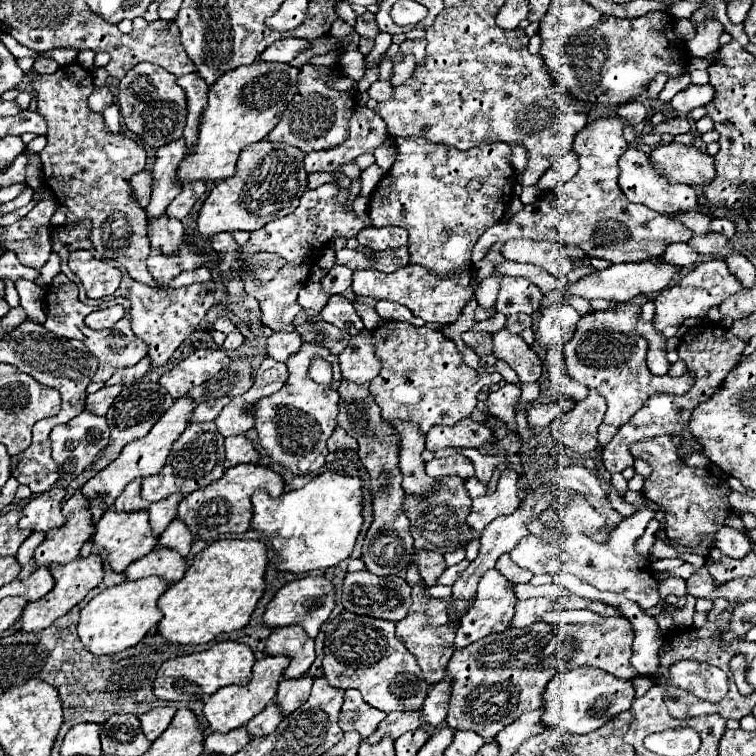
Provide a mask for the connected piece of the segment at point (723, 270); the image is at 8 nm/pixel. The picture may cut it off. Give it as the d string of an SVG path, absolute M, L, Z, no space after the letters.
M713 259L707 263L699 263L693 271L683 275L679 281L675 281L671 287L663 289L655 297L653 327L657 331L663 331L667 327L681 327L689 317L705 317L713 307L717 307L721 301L735 295L737 291L741 291L741 283L729 273L725 261Z

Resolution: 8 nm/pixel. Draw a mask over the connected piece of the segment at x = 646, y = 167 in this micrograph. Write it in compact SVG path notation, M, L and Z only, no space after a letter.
M629 147L621 159L619 159L619 187L625 193L625 197L633 203L643 203L649 209L657 211L657 213L677 213L677 209L699 209L697 207L697 195L695 189L689 185L675 185L671 181L667 181L649 161L649 155Z

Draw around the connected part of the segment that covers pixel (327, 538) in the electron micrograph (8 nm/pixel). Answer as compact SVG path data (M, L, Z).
M327 471L311 479L305 487L287 491L277 499L271 499L265 491L257 491L251 501L251 527L261 531L271 541L271 547L277 553L275 567L295 575L315 569L329 569L347 559L363 525L361 479L343 477L333 471Z

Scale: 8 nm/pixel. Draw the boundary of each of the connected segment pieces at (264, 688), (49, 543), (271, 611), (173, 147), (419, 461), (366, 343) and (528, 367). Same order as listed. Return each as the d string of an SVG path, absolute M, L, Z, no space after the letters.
M275 655L275 657L263 657L255 663L255 671L253 671L253 679L249 685L241 687L241 685L227 685L227 687L221 687L219 691L215 691L205 707L203 707L203 715L207 719L207 727L211 731L219 731L219 733L229 733L231 729L237 729L237 727L243 727L247 725L257 713L261 713L267 705L273 703L275 699L275 693L277 693L277 685L283 677L283 669L289 665L289 659L287 657L281 657L281 655Z
M81 491L67 499L61 511L67 519L65 525L51 529L35 551L35 563L39 567L47 567L49 563L69 563L77 559L81 545L93 535L91 513L87 511L87 499Z
M303 577L303 579L295 579L287 585L283 585L277 595L269 601L265 613L263 613L263 625L269 629L277 629L277 627L287 627L287 625L301 625L305 629L305 633L315 639L319 627L323 625L323 621L329 617L329 613L335 607L335 587L329 579L325 577Z
M177 139L163 149L157 149L157 159L153 165L153 185L151 185L151 203L147 205L147 215L151 221L159 219L167 205L181 191L179 185L173 185L173 173L181 161L181 155L187 153L185 139Z
M391 421L391 425L395 425L397 435L401 437L399 467L403 473L403 489L407 495L425 497L425 493L433 491L437 485L437 481L425 473L425 461L421 457L425 449L425 435L417 425L409 425L405 421Z
M363 331L355 337L351 337L349 345L339 353L341 373L345 381L365 385L371 383L381 369L381 361L373 353L373 341L371 333Z
M507 329L493 333L493 355L507 361L521 383L535 383L541 377L541 361L521 335L513 335Z

